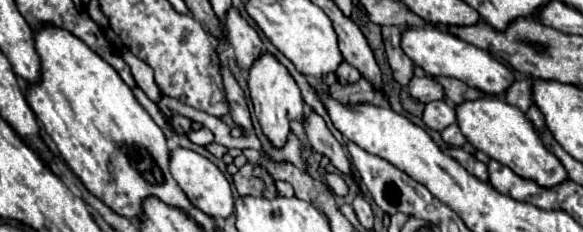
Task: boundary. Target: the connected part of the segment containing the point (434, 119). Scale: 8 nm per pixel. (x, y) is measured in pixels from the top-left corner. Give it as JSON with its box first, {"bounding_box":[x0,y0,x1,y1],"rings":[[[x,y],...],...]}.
{"bounding_box":[422,100,456,132],"rings":[[[446,100],[428,102],[422,120],[428,128],[442,132],[446,126],[456,122],[456,108],[454,108],[454,104],[448,104]]]}

